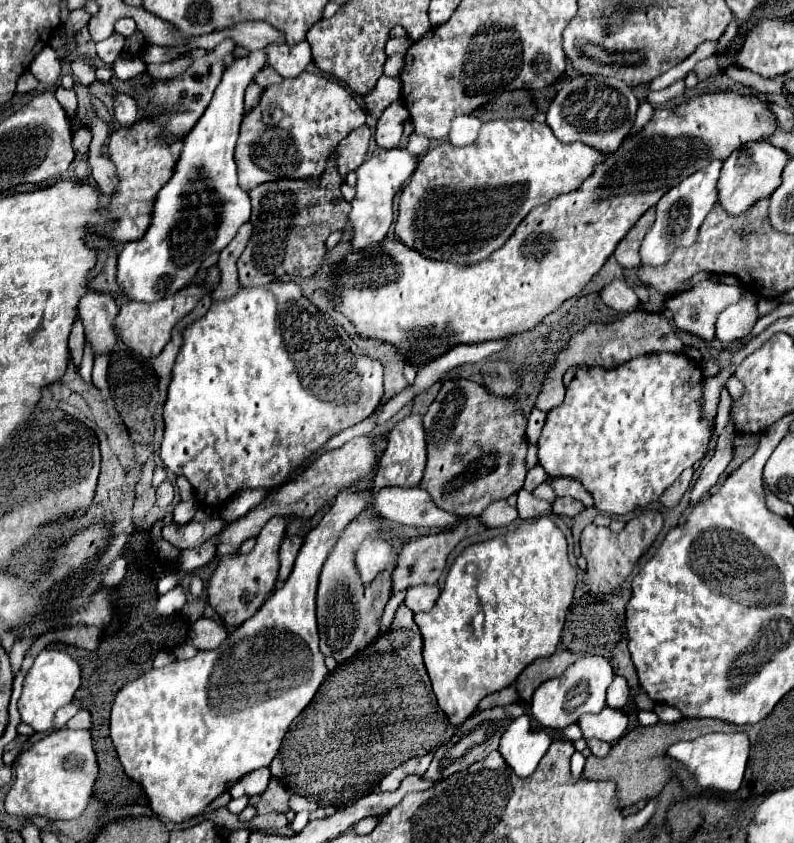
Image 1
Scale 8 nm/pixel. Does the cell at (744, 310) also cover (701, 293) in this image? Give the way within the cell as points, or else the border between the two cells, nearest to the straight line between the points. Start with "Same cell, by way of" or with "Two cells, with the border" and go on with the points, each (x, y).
Two cells, with the border (716, 338), (715, 323), (719, 313), (729, 305), (742, 301), (744, 292)

